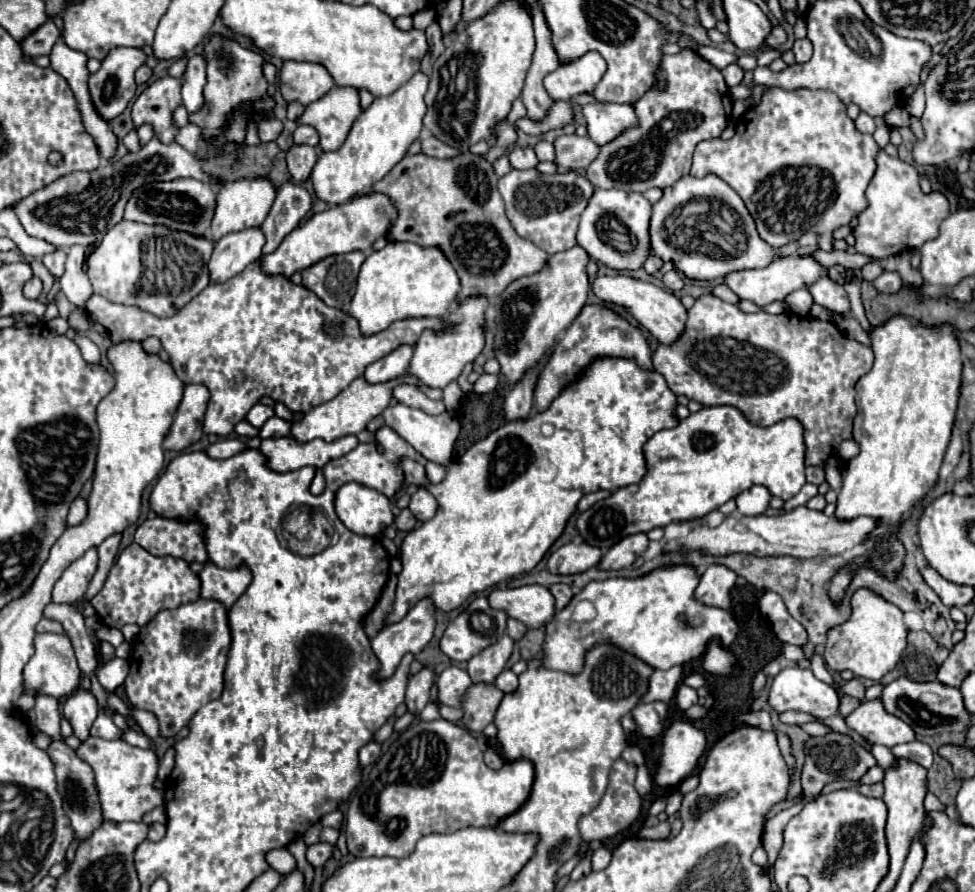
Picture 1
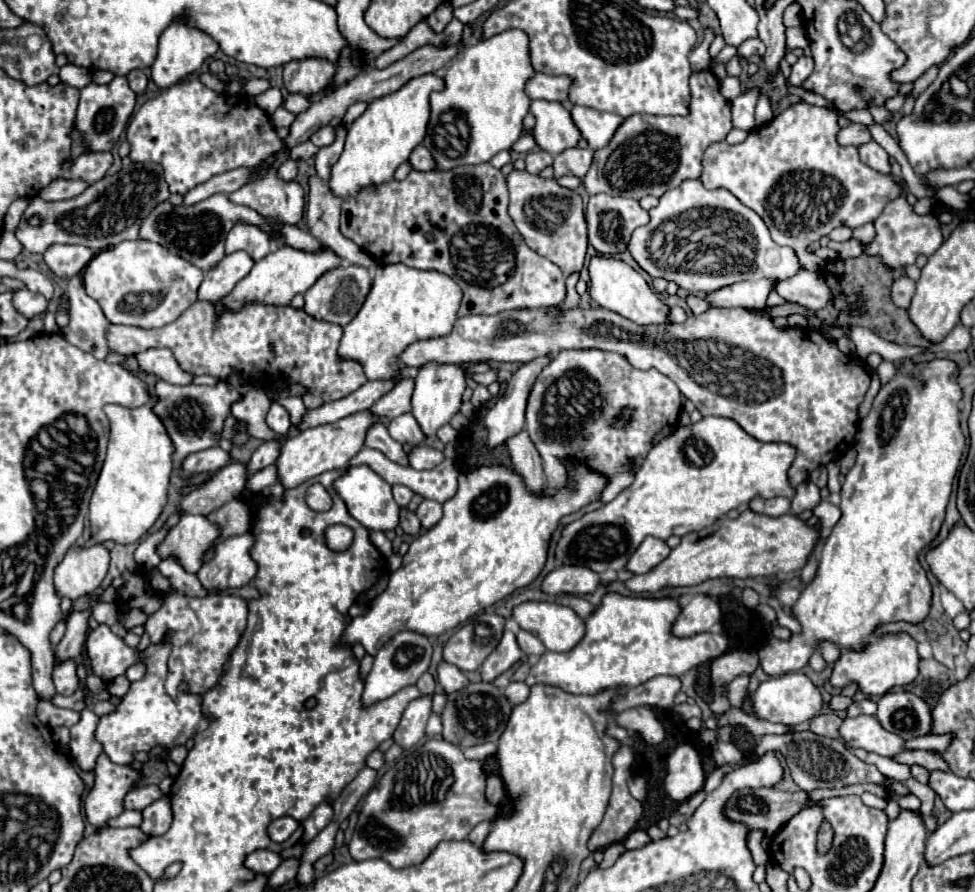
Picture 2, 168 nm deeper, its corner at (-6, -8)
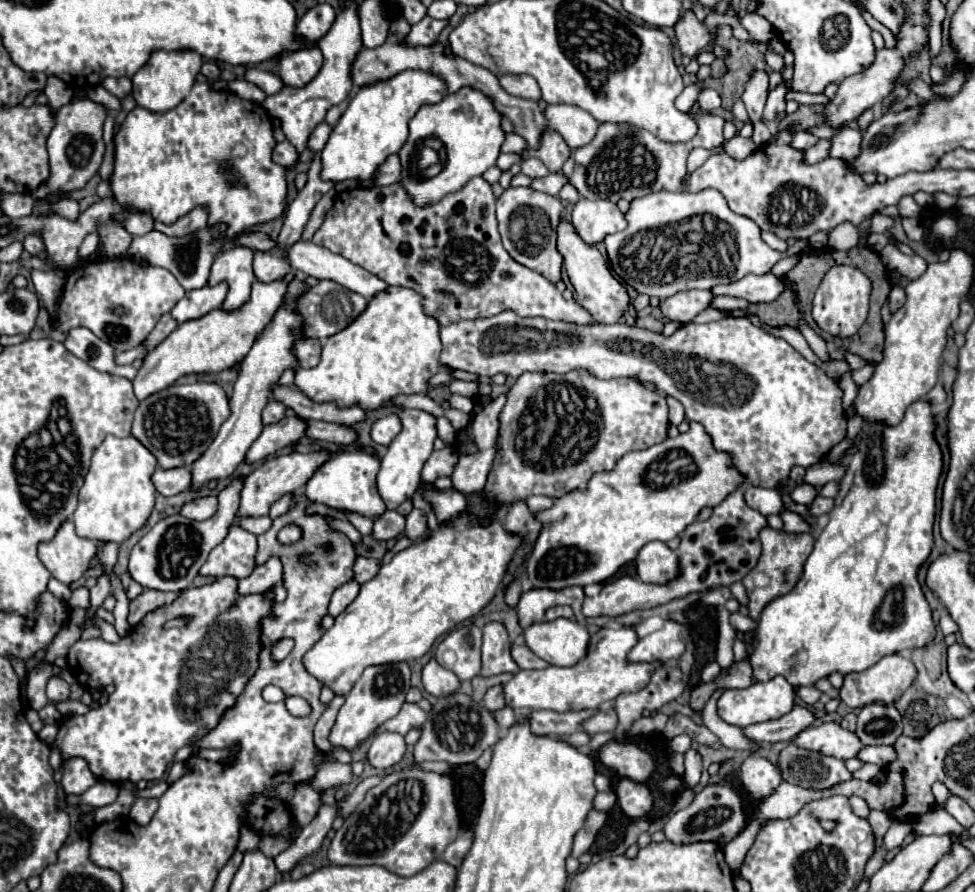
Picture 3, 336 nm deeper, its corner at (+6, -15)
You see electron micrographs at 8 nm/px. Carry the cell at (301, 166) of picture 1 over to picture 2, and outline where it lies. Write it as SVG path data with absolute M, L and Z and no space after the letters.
M303 142L303 144L295 146L295 148L291 148L289 158L293 158L293 160L309 160L309 158L313 158L317 154L317 150L319 148L313 146L311 142Z

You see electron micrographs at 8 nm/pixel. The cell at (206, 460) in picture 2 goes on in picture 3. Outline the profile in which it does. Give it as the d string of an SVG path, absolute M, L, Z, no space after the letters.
M159 467L153 473L151 481L161 495L171 497L171 495L177 495L189 487L191 471L187 467L177 467L177 469L161 469Z

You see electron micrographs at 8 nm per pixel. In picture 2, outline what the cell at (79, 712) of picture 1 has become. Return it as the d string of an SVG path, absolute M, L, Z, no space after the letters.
M85 708L81 712L81 720L71 726L71 756L83 770L93 770L97 756L103 752L103 746L95 740L95 728L97 728L99 716Z

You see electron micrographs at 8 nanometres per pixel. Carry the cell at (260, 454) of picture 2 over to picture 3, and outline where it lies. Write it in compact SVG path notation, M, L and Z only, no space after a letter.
M235 479L229 487L219 491L219 511L207 521L191 521L183 515L171 515L161 519L143 539L133 547L129 557L129 575L143 589L157 591L183 591L191 587L207 555L217 547L227 531L235 525L235 511L239 509L239 487L243 479Z

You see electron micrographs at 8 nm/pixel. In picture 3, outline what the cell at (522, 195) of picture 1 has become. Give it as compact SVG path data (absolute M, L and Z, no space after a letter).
M509 187L497 199L497 221L505 251L517 263L525 265L531 271L541 273L551 283L557 283L561 279L563 257L557 253L555 247L557 223L561 217L563 217L561 199L547 193L531 191L531 187Z

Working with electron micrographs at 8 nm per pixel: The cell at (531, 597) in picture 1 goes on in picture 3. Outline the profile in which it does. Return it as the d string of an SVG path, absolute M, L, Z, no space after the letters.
M571 619L535 623L523 635L535 655L559 667L577 665L589 647L589 631Z

